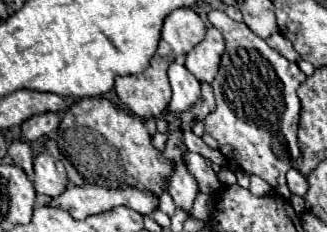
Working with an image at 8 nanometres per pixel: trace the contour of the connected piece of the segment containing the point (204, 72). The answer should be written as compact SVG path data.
M209 26L205 38L187 54L185 66L199 82L213 82L223 52L225 52L223 34L215 26Z

